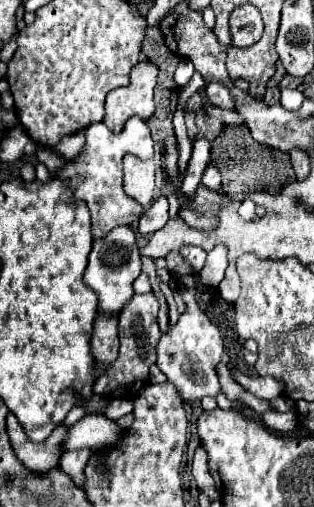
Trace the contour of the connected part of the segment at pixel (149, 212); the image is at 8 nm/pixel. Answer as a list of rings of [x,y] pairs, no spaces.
[[[159,196],[151,202],[151,206],[143,212],[139,220],[139,232],[141,234],[151,234],[159,228],[163,228],[169,220],[169,202],[165,196]]]

